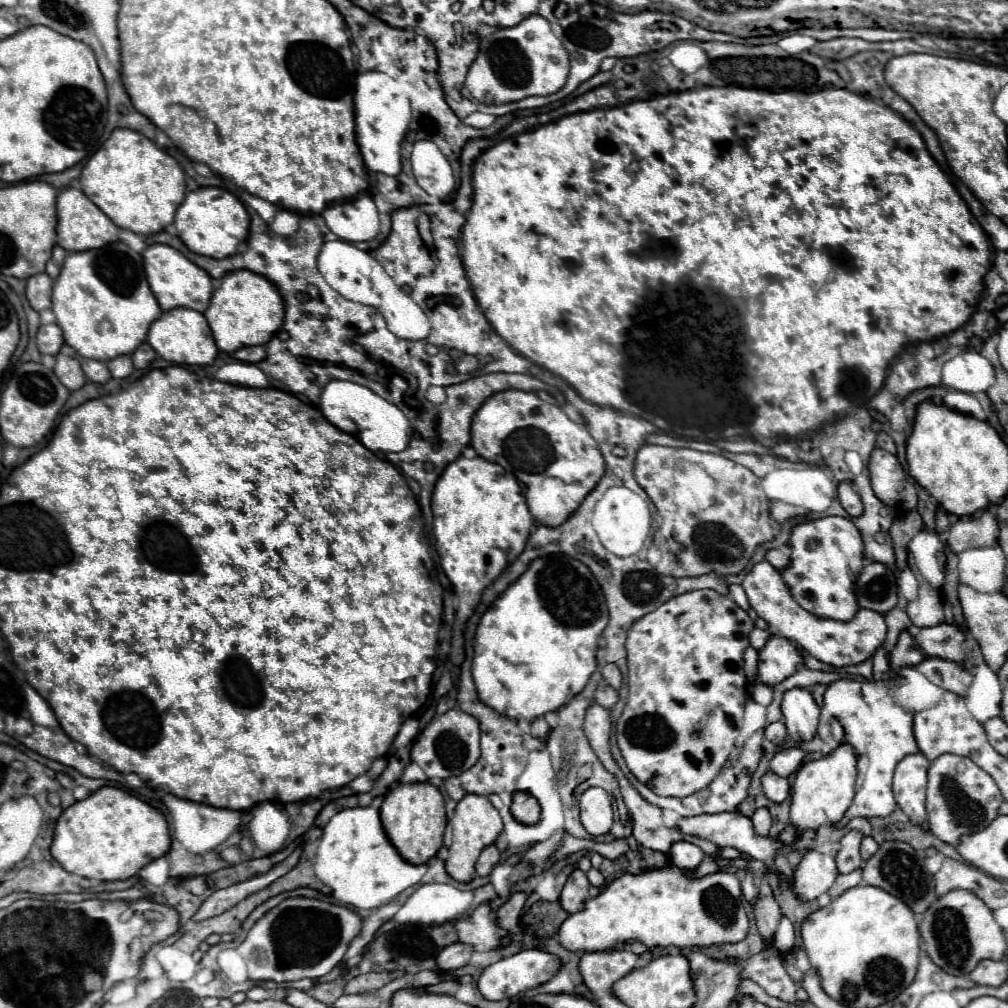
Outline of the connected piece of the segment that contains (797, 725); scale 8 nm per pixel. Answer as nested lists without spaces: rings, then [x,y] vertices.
[[[790,689],[784,693],[782,715],[790,739],[802,743],[816,735],[820,707],[806,689]]]

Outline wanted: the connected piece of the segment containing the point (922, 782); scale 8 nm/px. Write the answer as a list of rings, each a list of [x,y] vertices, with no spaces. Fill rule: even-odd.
[[[924,755],[904,757],[894,773],[894,799],[898,807],[910,817],[912,823],[924,823],[924,799],[926,799],[926,775],[930,761]]]

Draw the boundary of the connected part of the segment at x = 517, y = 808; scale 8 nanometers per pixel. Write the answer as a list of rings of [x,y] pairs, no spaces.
[[[514,793],[514,803],[510,807],[512,817],[522,825],[534,825],[540,819],[540,805],[530,793]]]

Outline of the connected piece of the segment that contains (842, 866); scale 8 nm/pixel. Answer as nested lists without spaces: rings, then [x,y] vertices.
[[[848,831],[842,839],[840,839],[840,851],[836,855],[836,865],[840,873],[850,873],[854,869],[862,867],[862,857],[860,857],[860,841],[864,839],[864,835],[860,831]]]

